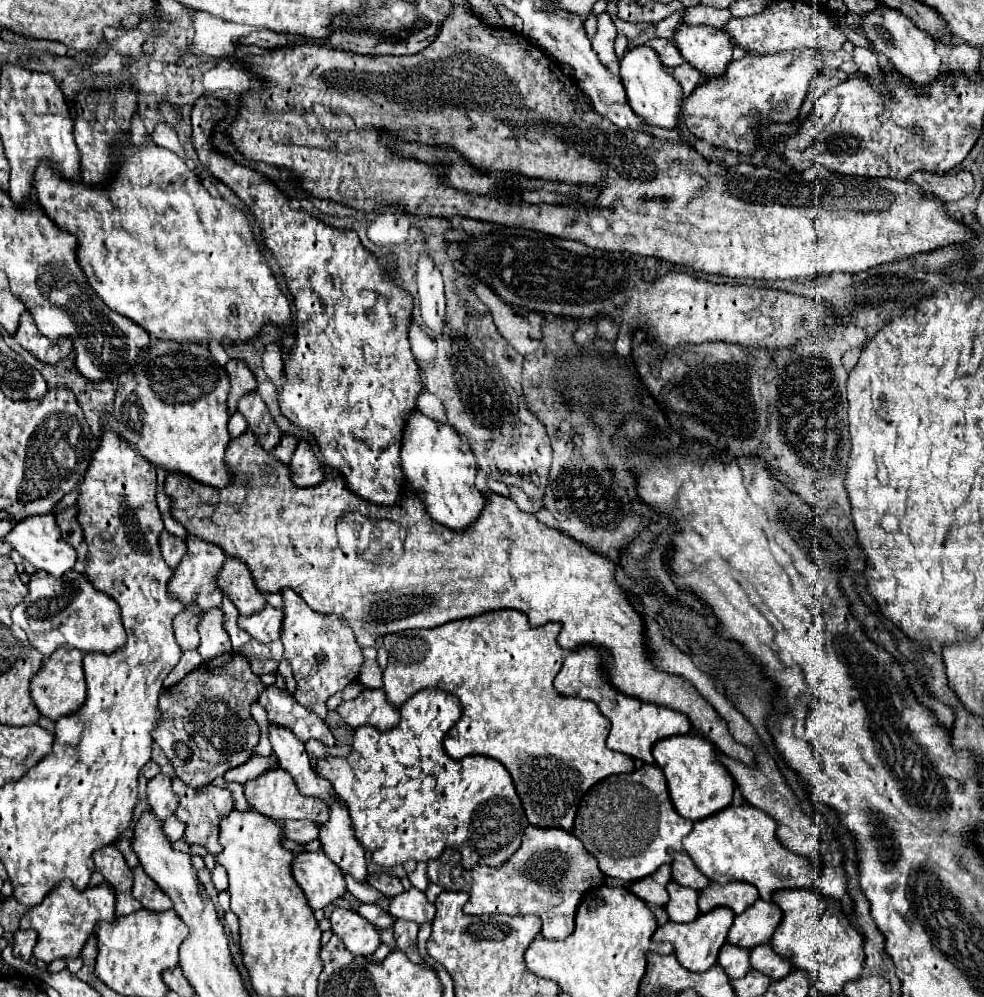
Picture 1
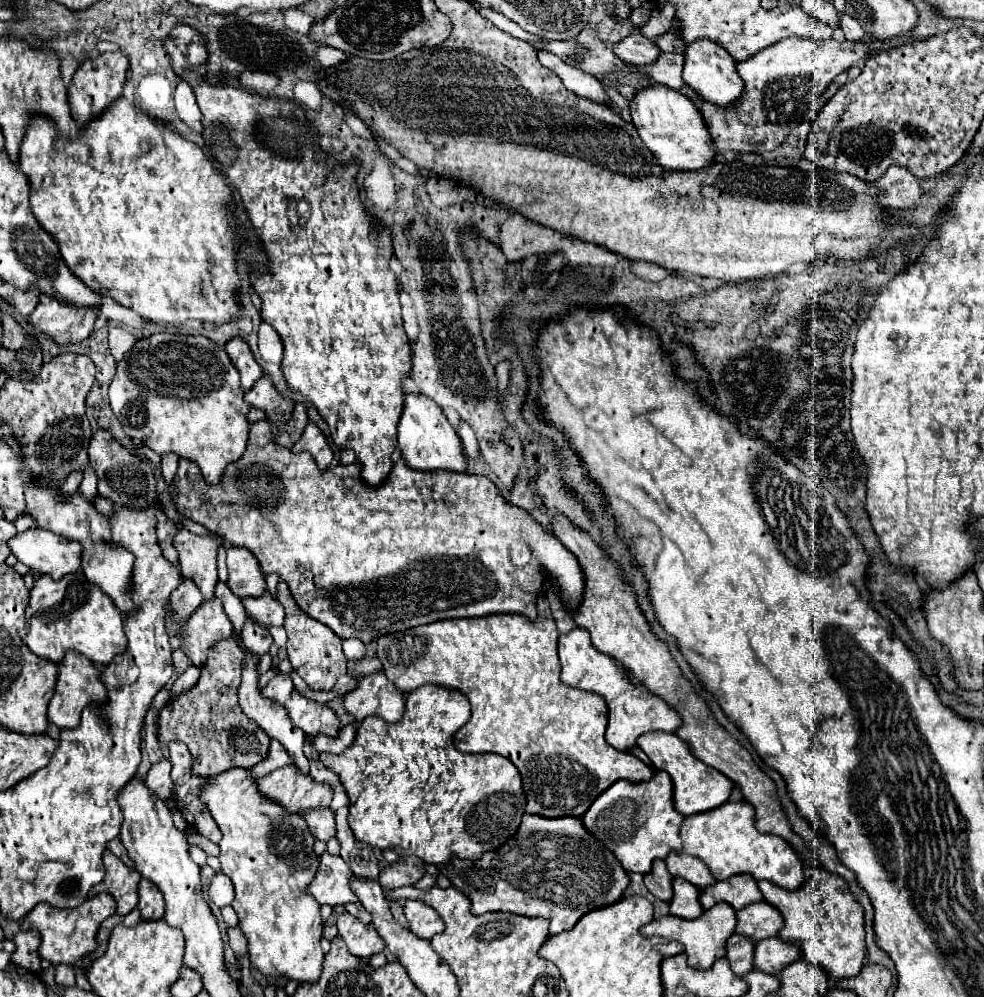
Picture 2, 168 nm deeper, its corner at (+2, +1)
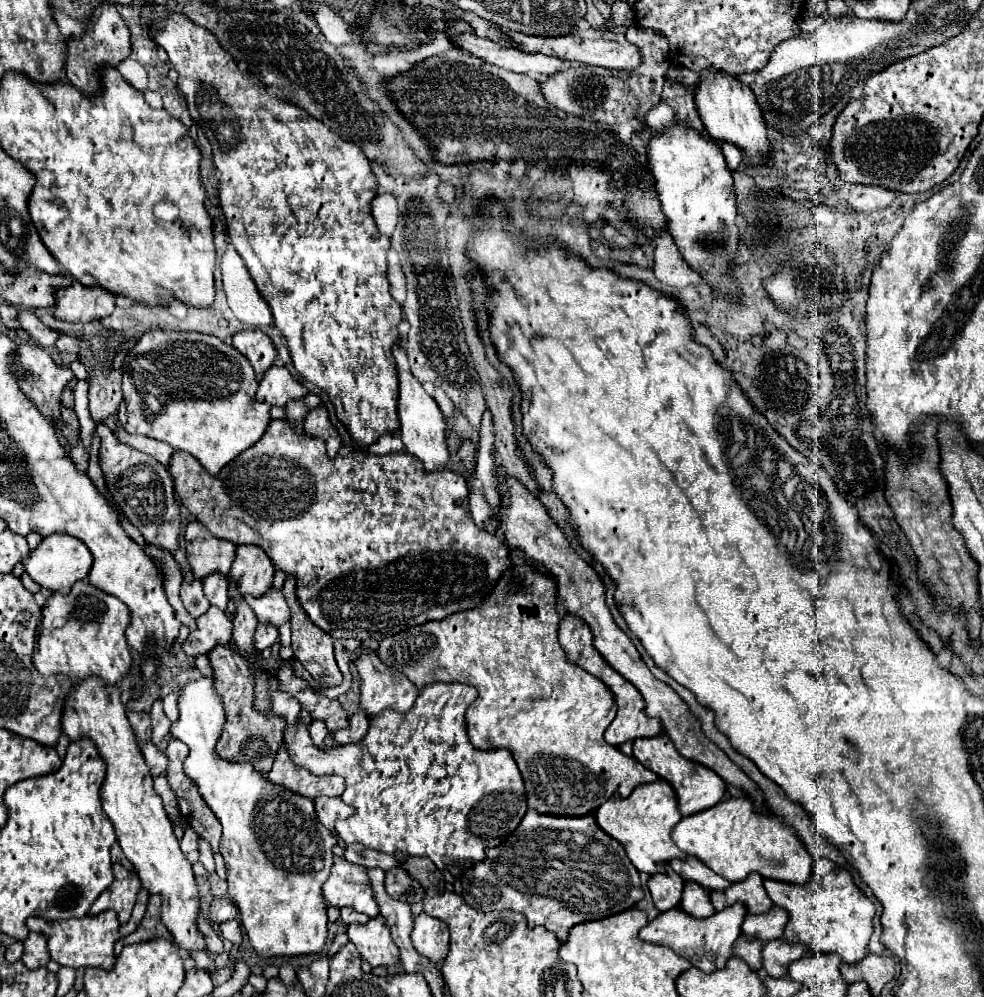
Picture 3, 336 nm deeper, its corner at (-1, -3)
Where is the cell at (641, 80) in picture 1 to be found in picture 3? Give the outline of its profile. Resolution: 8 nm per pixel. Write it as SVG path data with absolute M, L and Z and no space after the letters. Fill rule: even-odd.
M674 122L666 126L662 132L654 132L648 142L648 168L656 180L656 190L660 196L662 210L668 218L668 230L682 254L682 258L698 270L704 280L718 292L736 292L730 274L726 272L728 262L738 254L738 226L736 226L736 196L732 190L732 172L726 166L724 154L720 150L720 142L712 140L710 136L702 136L698 130L694 130L686 122ZM702 240L724 240L724 246L708 252L702 248Z

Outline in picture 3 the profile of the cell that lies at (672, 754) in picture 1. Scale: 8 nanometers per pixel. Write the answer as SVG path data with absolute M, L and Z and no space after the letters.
M658 734L656 738L638 738L634 742L634 758L642 766L656 772L660 778L666 778L672 784L672 788L678 796L678 810L682 816L692 816L702 810L708 810L708 808L716 806L718 802L722 802L722 798L726 794L726 782L710 768L680 756L680 752L676 752L672 740L668 740L666 734Z

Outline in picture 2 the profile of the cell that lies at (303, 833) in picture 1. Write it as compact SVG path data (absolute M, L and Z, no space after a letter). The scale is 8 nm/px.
M313 808L305 812L305 820L309 830L317 836L317 840L327 842L335 836L335 814L331 808Z

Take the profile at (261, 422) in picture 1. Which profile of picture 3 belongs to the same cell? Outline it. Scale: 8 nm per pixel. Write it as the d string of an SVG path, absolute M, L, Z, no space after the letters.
M272 366L260 380L256 400L268 402L270 406L286 406L290 400L306 396L308 390L296 382L284 366Z

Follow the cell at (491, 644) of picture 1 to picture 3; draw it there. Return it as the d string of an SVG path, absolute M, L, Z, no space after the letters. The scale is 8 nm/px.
M516 564L510 572L506 572L496 588L492 590L492 594L476 608L472 610L464 610L464 612L456 612L452 616L446 616L444 620L440 622L428 622L428 624L422 624L422 626L416 626L416 628L408 628L404 632L398 632L396 636L390 636L390 638L384 638L380 642L380 648L378 648L378 658L388 664L390 668L396 668L400 670L404 676L408 676L408 680L412 680L412 684L416 688L424 688L428 684L434 684L434 682L462 682L462 684L470 684L470 686L476 686L478 688L478 698L470 704L468 708L468 716L466 716L466 724L468 724L468 738L472 742L474 748L478 750L496 750L496 748L506 748L512 752L520 772L522 772L522 778L524 778L524 784L526 784L526 796L528 796L528 808L534 808L538 810L540 814L552 814L552 816L586 816L590 812L596 812L614 792L622 794L624 796L630 796L632 790L640 784L648 784L648 782L654 782L658 776L644 768L636 758L632 756L626 756L622 754L618 748L610 746L606 740L604 740L604 730L610 726L610 722L614 720L616 716L616 704L614 704L614 698L610 694L610 690L592 674L584 672L582 668L570 664L566 660L566 654L562 650L562 646L558 644L558 614L556 614L556 584L554 580L540 572L540 570L532 570L528 564Z

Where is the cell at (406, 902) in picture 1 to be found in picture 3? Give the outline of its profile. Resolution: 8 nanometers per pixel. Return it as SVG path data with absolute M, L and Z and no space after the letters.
M424 912L414 918L414 930L410 938L414 948L432 962L442 962L448 954L448 934L444 932L444 922Z

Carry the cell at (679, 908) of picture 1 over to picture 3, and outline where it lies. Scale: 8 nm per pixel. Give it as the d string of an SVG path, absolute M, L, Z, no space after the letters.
M686 882L686 884L684 884L680 908L682 908L686 914L694 916L694 918L706 918L706 916L712 916L712 914L714 914L714 908L712 908L712 904L710 904L708 890L706 890L706 888L700 888L700 886L694 884L694 882Z

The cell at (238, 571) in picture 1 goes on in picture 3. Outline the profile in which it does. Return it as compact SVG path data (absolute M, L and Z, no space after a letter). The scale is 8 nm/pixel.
M238 546L236 560L232 562L230 578L236 580L242 596L262 596L270 590L274 566L266 552L258 546Z

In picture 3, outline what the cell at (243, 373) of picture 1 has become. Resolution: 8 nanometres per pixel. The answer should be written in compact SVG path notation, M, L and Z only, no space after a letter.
M254 330L254 332L238 332L232 338L232 346L248 358L248 362L254 368L256 380L260 380L262 374L276 360L276 350L274 350L270 338L264 332L258 332L258 330Z

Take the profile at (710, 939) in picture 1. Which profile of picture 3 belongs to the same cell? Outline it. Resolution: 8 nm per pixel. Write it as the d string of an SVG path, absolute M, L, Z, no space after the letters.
M744 904L728 906L722 912L716 912L708 918L692 918L686 912L682 912L680 908L674 908L674 910L658 914L658 918L648 922L640 930L640 938L646 942L652 942L652 944L662 944L662 946L672 948L676 954L688 958L692 962L692 966L696 966L702 972L716 972L716 970L722 970L726 966L728 958L732 956L732 944L742 932L740 924L742 924L744 916L746 916Z

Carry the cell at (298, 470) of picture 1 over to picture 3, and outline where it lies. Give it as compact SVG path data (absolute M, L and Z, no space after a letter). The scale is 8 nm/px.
M318 406L308 412L308 416L304 418L304 434L312 436L312 438L322 438L326 442L328 456L330 458L336 456L336 452L340 448L340 436L336 432L336 428L330 424L328 412L324 406Z

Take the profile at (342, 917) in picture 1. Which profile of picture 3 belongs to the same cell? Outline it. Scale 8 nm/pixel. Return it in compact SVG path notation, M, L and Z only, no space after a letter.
M376 916L366 924L350 924L348 938L370 966L392 966L398 962L398 946L382 916Z

